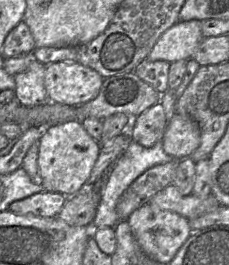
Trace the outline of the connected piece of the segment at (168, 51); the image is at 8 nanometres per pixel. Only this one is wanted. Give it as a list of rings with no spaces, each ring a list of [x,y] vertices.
[[[178,21],[160,36],[147,60],[174,63],[192,59],[203,38],[201,21]]]

